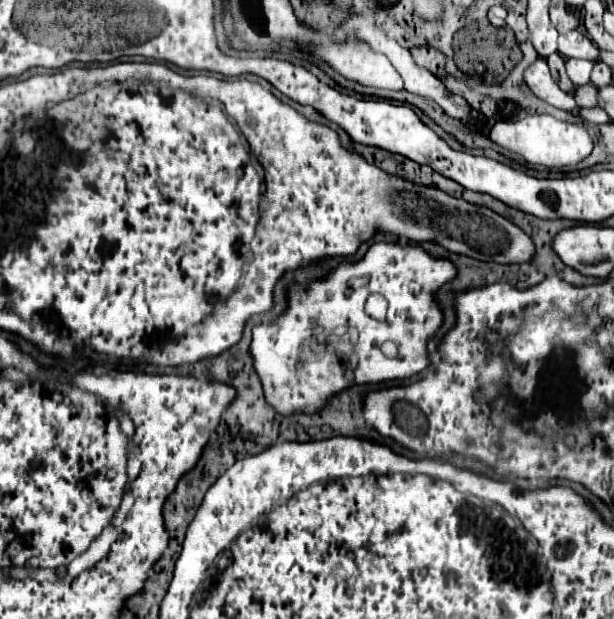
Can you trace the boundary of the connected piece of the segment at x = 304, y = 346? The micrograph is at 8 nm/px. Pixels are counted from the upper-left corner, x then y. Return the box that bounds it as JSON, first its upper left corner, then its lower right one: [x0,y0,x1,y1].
[250,242,456,414]

